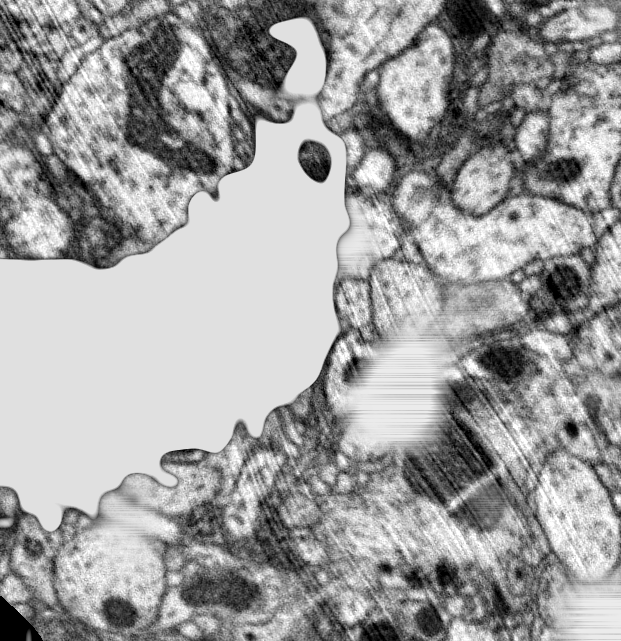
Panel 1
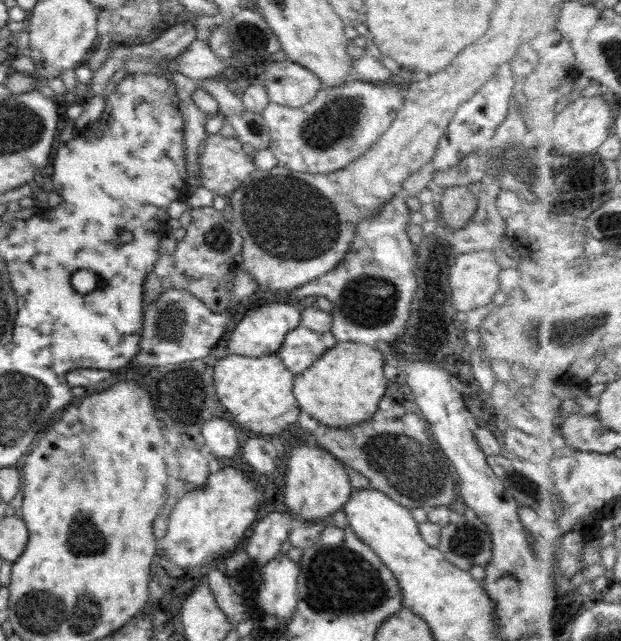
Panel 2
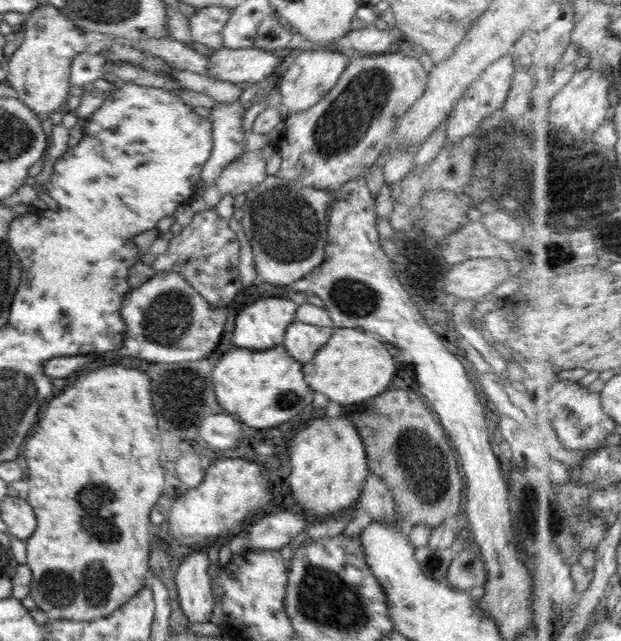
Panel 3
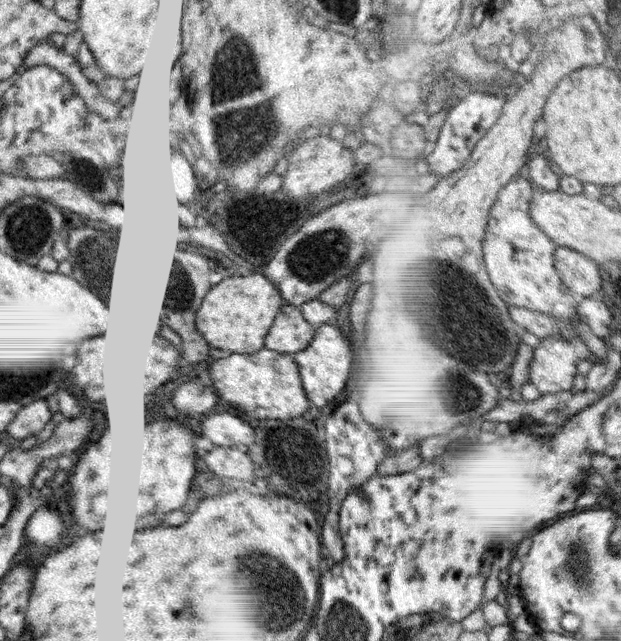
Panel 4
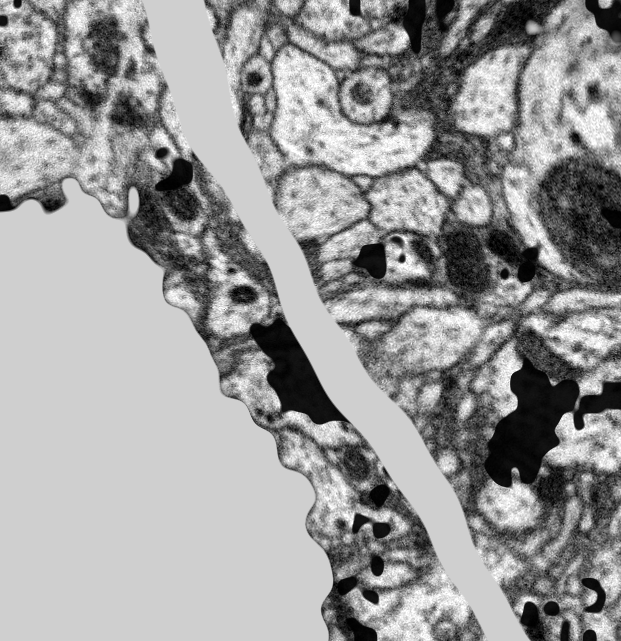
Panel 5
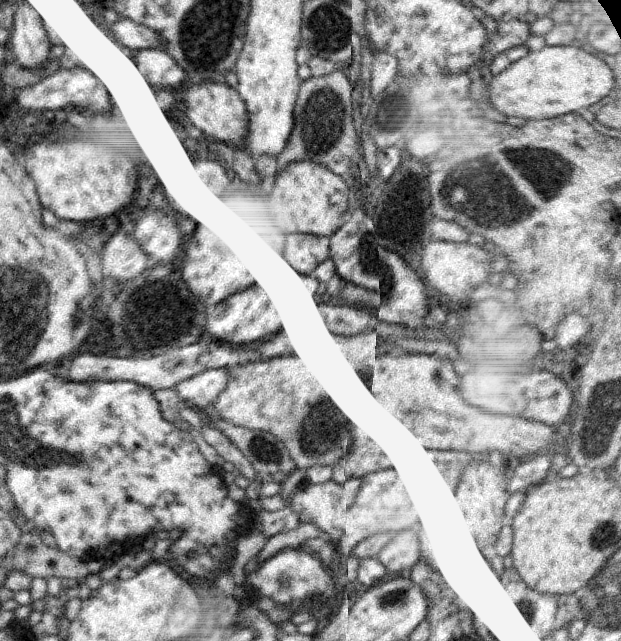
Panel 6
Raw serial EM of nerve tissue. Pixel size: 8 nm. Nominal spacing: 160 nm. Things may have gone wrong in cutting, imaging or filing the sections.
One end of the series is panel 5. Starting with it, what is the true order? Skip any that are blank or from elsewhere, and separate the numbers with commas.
5, 1, 6, 4, 2, 3

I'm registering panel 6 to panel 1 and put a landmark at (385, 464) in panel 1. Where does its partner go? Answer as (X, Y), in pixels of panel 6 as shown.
(478, 248)

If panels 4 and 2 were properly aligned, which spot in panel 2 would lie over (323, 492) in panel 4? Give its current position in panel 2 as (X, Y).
(147, 378)

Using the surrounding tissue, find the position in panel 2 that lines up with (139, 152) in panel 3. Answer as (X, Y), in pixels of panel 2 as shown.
(138, 145)

